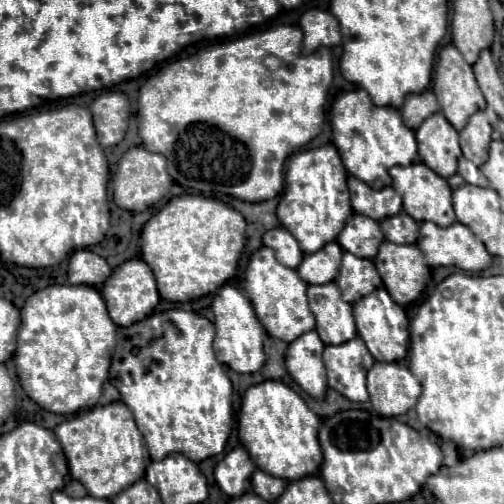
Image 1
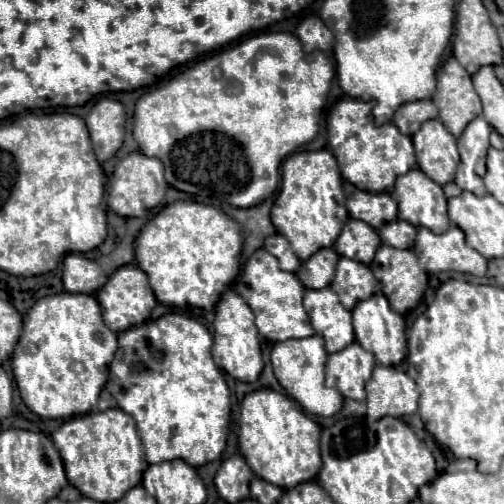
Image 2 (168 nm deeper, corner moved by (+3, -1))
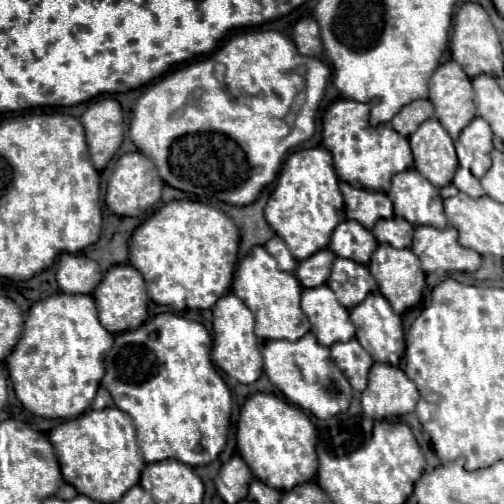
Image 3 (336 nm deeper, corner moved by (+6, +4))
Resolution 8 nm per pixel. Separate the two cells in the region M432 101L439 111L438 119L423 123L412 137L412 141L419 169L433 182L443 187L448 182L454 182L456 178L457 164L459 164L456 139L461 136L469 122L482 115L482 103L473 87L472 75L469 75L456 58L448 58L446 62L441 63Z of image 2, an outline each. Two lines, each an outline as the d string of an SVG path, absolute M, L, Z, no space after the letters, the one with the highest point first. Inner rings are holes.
M456 58L441 63L432 101L439 111L438 120L457 138L469 122L482 115L482 103L473 87L472 75Z
M438 119L422 124L412 137L419 169L436 184L443 187L454 182L459 164L457 137L446 130Z

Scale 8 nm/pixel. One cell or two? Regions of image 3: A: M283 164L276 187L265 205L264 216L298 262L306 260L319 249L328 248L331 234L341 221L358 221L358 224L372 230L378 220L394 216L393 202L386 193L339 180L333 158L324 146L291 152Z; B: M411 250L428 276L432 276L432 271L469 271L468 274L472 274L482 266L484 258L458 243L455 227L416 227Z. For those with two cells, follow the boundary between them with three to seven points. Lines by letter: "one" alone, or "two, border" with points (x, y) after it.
A: two, border (339, 180), (338, 187), (342, 196), (345, 219)
B: one

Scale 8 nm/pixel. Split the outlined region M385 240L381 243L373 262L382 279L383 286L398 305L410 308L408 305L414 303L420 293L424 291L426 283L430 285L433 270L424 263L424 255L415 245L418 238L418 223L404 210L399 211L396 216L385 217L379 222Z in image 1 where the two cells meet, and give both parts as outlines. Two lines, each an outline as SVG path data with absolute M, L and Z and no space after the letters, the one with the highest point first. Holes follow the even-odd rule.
M404 210L399 211L396 216L385 217L379 222L385 240L396 244L415 244L418 238L418 223Z
M384 240L373 262L390 298L400 306L410 308L408 305L420 297L426 283L430 285L433 270L424 263L424 255L415 244L396 244Z

